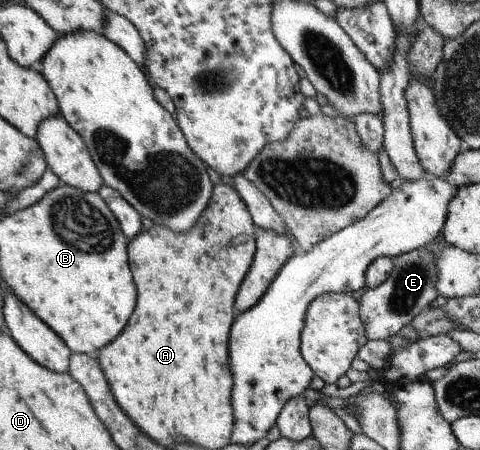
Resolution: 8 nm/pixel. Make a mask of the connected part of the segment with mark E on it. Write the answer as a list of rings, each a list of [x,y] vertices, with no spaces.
[[[435,243],[417,247],[412,251],[394,256],[392,271],[384,283],[378,287],[367,288],[360,297],[359,316],[361,317],[367,340],[387,340],[401,327],[420,313],[438,295],[435,283],[438,270],[435,268]]]

